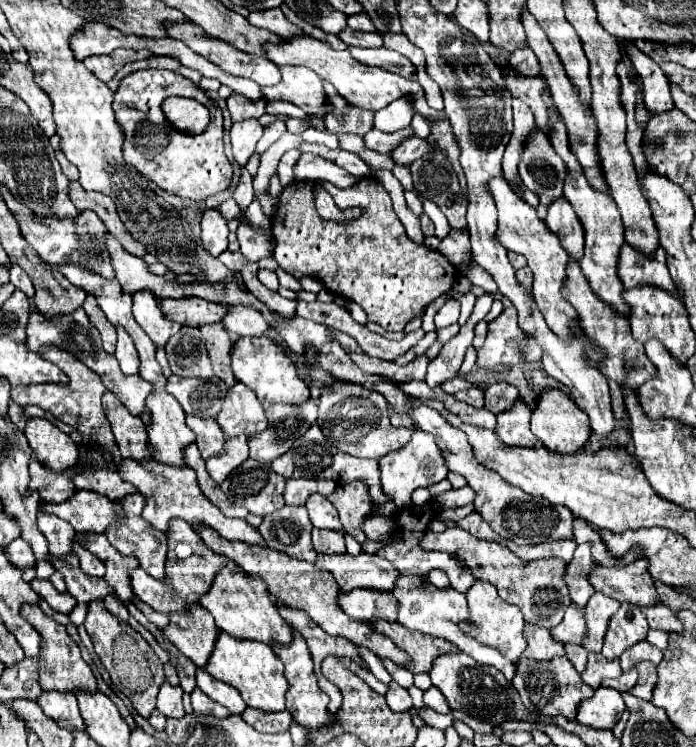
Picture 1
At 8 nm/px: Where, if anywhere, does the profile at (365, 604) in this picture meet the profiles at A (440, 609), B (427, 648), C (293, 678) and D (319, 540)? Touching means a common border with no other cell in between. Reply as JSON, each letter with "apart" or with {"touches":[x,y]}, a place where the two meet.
{"A":{"touches":[396,603]},"B":{"touches":[385,620]},"C":"apart","D":"apart"}

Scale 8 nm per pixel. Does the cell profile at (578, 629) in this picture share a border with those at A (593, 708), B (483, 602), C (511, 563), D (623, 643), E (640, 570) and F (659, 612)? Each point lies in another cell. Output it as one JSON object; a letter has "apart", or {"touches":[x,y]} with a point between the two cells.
{"A":"apart","B":"apart","C":{"touches":[563,616]},"D":"apart","E":"apart","F":"apart"}

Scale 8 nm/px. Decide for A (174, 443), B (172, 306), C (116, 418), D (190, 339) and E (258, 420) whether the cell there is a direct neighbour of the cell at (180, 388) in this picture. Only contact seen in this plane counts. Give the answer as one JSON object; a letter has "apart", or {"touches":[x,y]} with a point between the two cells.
{"A":{"touches":[175,398]},"B":"apart","C":"apart","D":{"touches":[189,376]},"E":{"touches":[222,403]}}

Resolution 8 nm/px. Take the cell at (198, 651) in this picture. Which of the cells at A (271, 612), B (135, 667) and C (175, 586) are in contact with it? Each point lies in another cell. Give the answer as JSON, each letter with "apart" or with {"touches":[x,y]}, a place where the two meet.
{"A":{"touches":[211,616]},"B":"apart","C":{"touches":[184,613]}}

